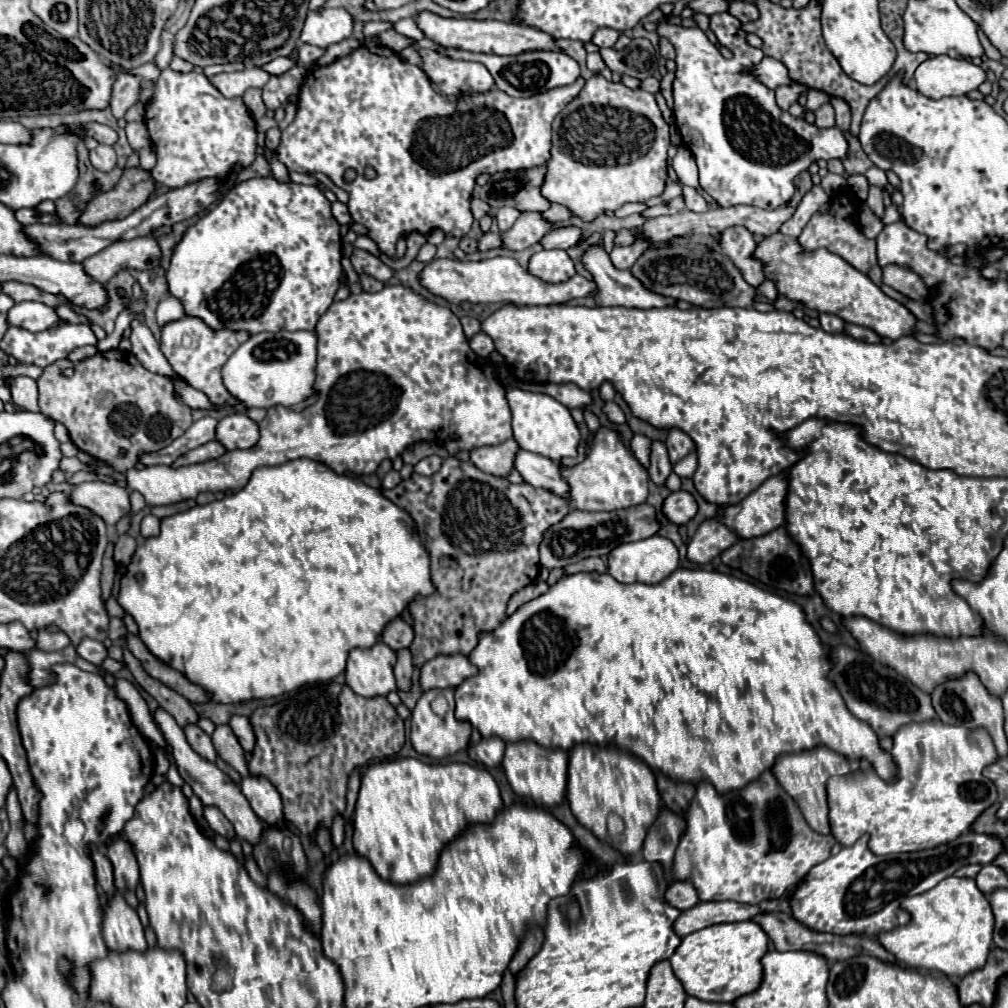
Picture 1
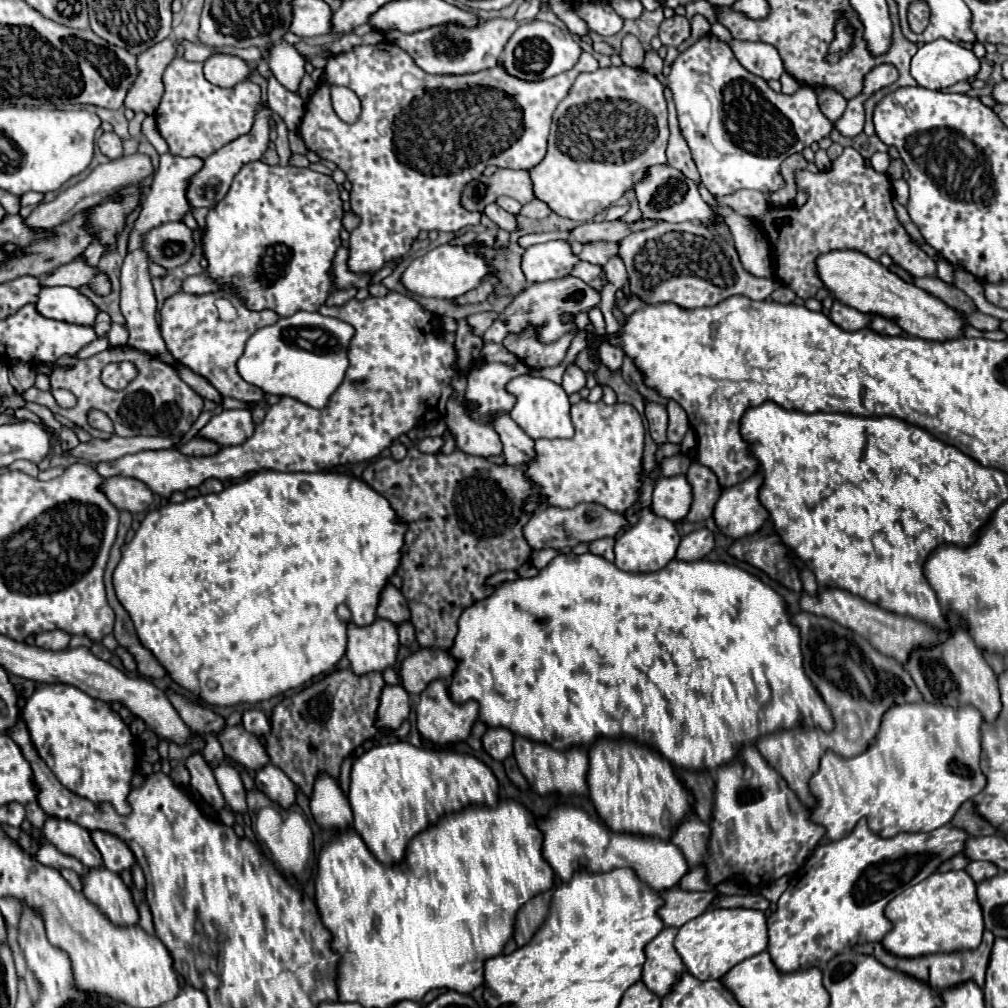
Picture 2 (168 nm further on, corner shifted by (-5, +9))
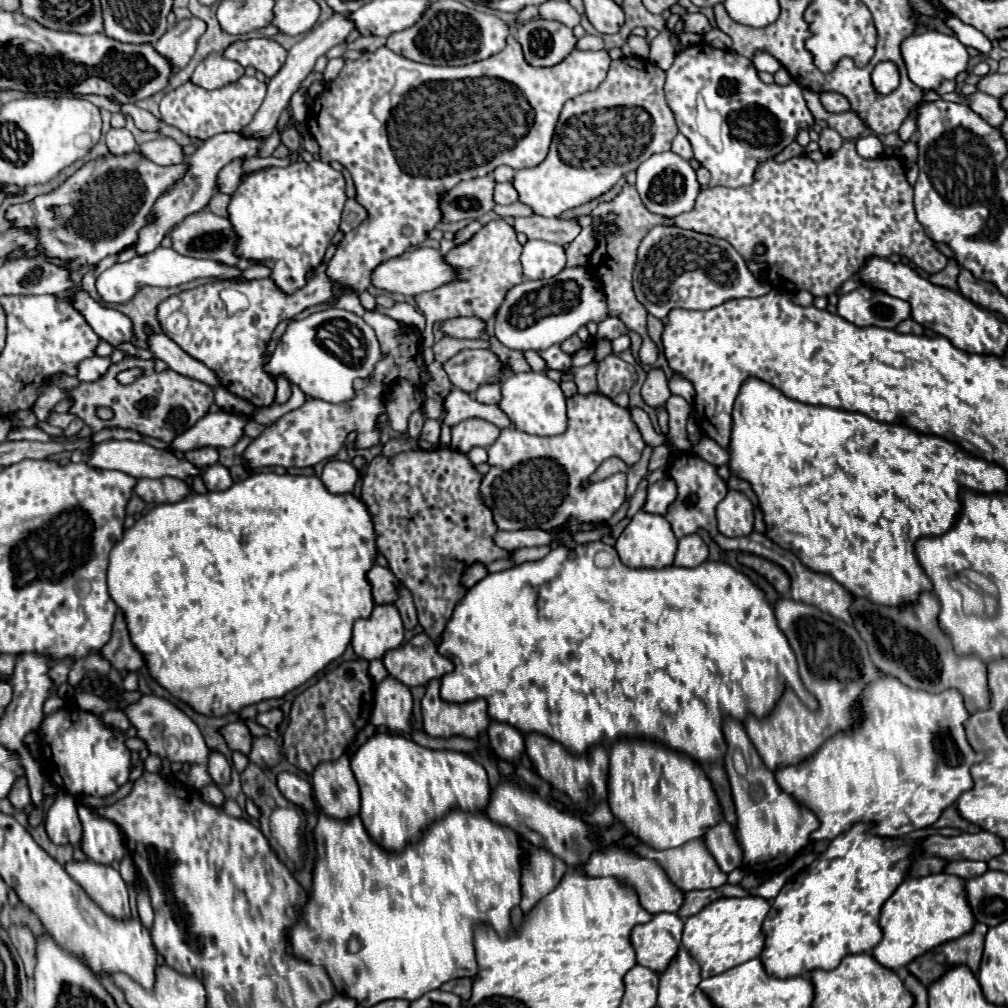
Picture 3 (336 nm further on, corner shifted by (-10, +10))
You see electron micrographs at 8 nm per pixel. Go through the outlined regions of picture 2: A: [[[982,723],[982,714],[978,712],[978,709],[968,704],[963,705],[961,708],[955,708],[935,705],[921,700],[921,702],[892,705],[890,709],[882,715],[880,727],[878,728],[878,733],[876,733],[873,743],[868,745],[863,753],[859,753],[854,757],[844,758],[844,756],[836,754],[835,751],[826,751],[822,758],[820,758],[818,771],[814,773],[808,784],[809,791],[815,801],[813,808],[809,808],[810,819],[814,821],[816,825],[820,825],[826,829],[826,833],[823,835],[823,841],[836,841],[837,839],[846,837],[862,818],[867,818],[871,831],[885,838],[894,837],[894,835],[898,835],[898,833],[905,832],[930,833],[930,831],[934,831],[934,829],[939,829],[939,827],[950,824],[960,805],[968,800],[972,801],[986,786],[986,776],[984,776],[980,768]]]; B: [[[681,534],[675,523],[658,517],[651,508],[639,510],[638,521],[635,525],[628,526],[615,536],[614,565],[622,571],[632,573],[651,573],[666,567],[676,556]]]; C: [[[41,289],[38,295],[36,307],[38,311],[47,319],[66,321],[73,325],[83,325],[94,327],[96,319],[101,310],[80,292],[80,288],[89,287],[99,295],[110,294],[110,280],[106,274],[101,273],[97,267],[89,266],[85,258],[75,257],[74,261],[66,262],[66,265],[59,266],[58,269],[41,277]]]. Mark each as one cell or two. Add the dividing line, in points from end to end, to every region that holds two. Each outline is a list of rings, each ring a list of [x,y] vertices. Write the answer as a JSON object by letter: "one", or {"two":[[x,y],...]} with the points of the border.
{"A":"one","B":"one","C":{"two":[[43,287],[65,284],[79,288]]}}

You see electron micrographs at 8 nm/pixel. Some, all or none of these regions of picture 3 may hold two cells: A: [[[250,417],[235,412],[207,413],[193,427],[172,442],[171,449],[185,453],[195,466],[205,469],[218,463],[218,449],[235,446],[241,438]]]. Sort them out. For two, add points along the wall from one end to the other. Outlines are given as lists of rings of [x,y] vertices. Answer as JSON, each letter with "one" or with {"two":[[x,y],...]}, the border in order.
{"A":{"two":[[217,449],[208,445],[188,449],[184,452]]}}

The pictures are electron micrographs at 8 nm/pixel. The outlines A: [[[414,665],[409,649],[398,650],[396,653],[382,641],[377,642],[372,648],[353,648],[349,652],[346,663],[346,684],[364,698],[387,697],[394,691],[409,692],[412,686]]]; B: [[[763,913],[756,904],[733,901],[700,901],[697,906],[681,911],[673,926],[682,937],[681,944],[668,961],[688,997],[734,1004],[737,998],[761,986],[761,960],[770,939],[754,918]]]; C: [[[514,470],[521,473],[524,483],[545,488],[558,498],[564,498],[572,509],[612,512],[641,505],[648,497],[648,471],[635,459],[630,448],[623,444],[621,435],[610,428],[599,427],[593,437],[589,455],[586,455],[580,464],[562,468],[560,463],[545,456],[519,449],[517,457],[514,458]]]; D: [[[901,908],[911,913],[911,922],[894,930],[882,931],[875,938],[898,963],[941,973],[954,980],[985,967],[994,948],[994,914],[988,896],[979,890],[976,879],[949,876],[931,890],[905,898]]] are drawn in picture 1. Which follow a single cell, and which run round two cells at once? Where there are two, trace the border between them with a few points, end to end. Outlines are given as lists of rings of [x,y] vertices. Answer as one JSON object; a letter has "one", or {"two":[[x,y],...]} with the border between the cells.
{"A":{"two":[[396,653],[393,667],[396,690]]},"B":{"two":[[753,921],[746,920],[707,925],[682,937]]},"C":{"two":[[561,467],[562,477],[569,487],[568,501]]},"D":"one"}

